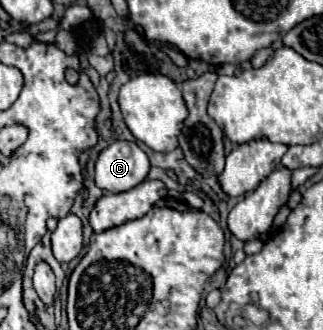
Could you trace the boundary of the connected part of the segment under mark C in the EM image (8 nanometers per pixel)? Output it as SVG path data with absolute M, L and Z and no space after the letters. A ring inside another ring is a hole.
M114 141L96 159L96 185L108 193L120 193L142 183L150 171L146 153L130 141Z

